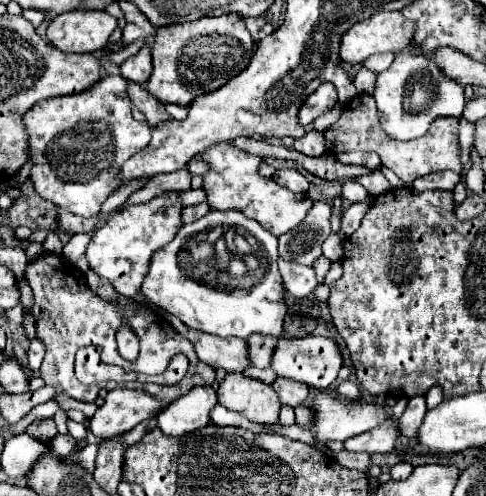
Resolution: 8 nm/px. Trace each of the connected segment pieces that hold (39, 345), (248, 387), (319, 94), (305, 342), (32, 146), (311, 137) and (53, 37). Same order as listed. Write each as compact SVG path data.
M37 338L31 342L29 350L27 350L27 362L31 366L33 372L39 372L41 368L41 362L43 362L43 356L45 356L45 350L43 350L43 342L39 342Z
M227 374L219 384L219 404L257 424L275 424L281 402L269 384L245 374Z
M323 82L299 108L299 124L307 126L321 114L329 112L337 104L337 90L331 82Z
M307 334L303 338L283 338L277 342L275 350L273 350L273 358L271 358L271 368L285 378L291 380L299 380L305 382L313 388L329 388L339 374L343 360L341 360L341 352L337 348L337 344L329 338L323 336L315 336L315 334Z
M107 76L87 94L41 100L23 116L29 136L29 162L33 162L29 178L41 198L71 214L91 218L119 190L117 174L123 162L143 150L151 138L151 126L131 116L127 84L123 76Z
M311 130L305 136L301 136L299 140L295 140L293 148L305 156L323 156L327 152L325 148L325 138L321 132Z
M71 10L51 20L47 38L53 48L65 54L99 52L107 46L115 28L117 18L109 16L105 10Z

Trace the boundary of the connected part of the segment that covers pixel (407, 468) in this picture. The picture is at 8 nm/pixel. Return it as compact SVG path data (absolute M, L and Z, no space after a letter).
M399 462L399 464L391 466L391 478L393 480L407 480L411 470L413 470L413 466L409 462Z

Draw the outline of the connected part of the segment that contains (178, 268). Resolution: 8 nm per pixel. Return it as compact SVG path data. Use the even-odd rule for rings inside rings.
M215 210L191 224L185 224L173 242L155 252L149 274L143 282L143 296L147 296L147 300L157 304L159 308L175 314L189 328L203 330L207 334L223 338L237 336L243 340L251 334L283 338L283 316L287 314L287 302L283 296L283 280L277 270L277 260L277 238L269 234L259 222L247 218L239 210ZM217 226L229 226L233 230L249 232L261 244L265 260L261 262L261 266L257 266L257 270L253 270L253 282L243 282L247 278L241 278L241 282L211 282L211 260L207 260L205 254L199 256L197 248L203 248L203 240L207 240L207 236L203 234Z

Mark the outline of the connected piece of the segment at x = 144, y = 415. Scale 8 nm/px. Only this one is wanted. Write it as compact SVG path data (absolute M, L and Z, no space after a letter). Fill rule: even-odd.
M115 388L109 390L103 406L89 420L89 430L97 438L113 438L131 430L139 422L157 416L165 406L167 402L161 402L143 390Z

